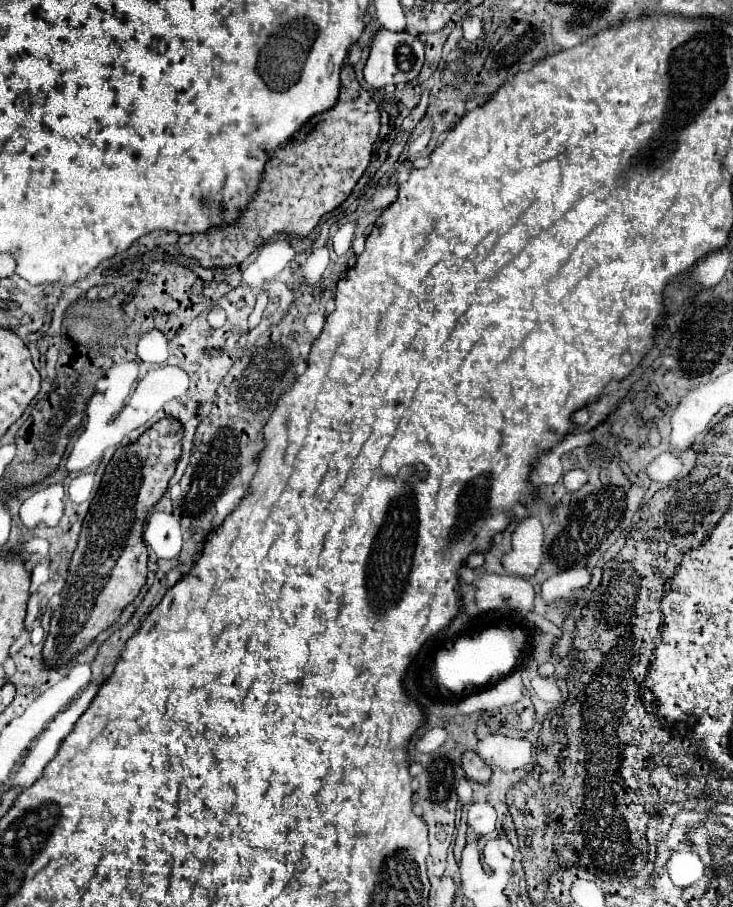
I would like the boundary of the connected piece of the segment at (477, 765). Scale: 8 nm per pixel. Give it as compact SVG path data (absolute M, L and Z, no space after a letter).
M465 751L463 759L461 759L461 767L465 771L465 775L477 783L487 783L491 777L491 769L487 767L487 763L475 753L475 751Z

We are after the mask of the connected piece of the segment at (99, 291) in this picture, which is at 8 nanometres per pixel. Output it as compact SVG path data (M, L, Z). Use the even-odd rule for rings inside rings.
M97 285L87 291L87 297L89 299L107 299L107 297L113 297L115 291L117 291L115 285Z

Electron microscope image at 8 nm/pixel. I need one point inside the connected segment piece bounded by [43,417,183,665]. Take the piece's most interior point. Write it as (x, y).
(109, 566)

